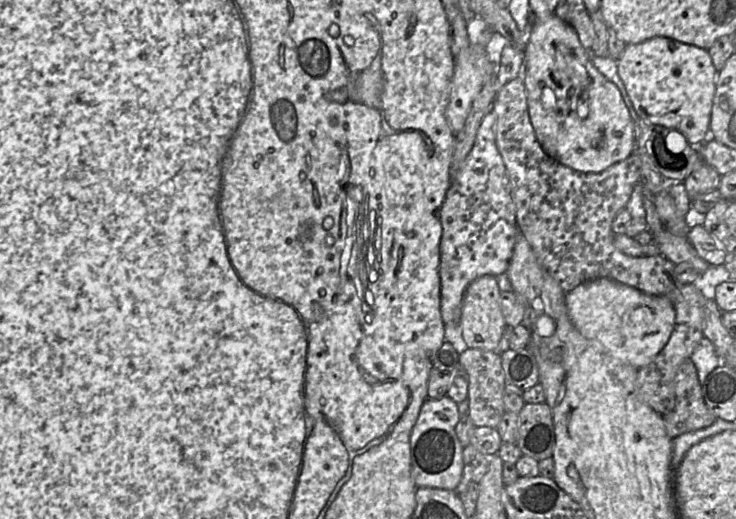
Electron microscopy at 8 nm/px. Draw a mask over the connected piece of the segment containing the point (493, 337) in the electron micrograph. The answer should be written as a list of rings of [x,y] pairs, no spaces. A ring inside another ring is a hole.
[[[484,275],[472,281],[465,291],[461,311],[461,328],[468,348],[501,352],[502,337],[507,327],[501,309],[500,289],[495,276]]]

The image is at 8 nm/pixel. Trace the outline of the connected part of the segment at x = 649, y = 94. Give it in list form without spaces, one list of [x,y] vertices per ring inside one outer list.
[[[654,37],[642,43],[627,44],[617,60],[617,69],[635,111],[644,121],[679,131],[692,146],[700,145],[710,137],[718,71],[708,50],[669,37]]]

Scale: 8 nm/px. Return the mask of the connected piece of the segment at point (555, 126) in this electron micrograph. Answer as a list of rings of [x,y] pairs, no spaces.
[[[557,17],[537,21],[529,29],[524,50],[522,79],[528,111],[544,151],[559,163],[583,173],[600,173],[635,151],[634,121],[617,86],[602,75],[582,46],[572,26]]]

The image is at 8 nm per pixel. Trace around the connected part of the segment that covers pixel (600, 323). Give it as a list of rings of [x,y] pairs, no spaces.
[[[609,278],[579,284],[565,294],[565,305],[573,326],[587,339],[599,343],[613,357],[640,369],[650,363],[668,342],[676,312],[666,296],[647,294]]]

